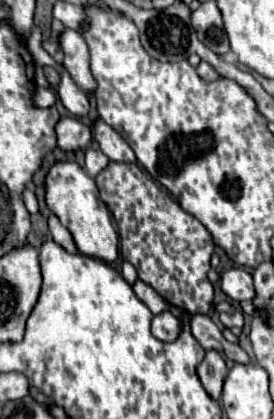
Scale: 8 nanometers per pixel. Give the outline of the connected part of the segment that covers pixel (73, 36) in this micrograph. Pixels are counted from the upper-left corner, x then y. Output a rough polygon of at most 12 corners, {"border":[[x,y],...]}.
{"border":[[64,29],[64,67],[86,93],[94,93],[90,55],[78,31]]}

